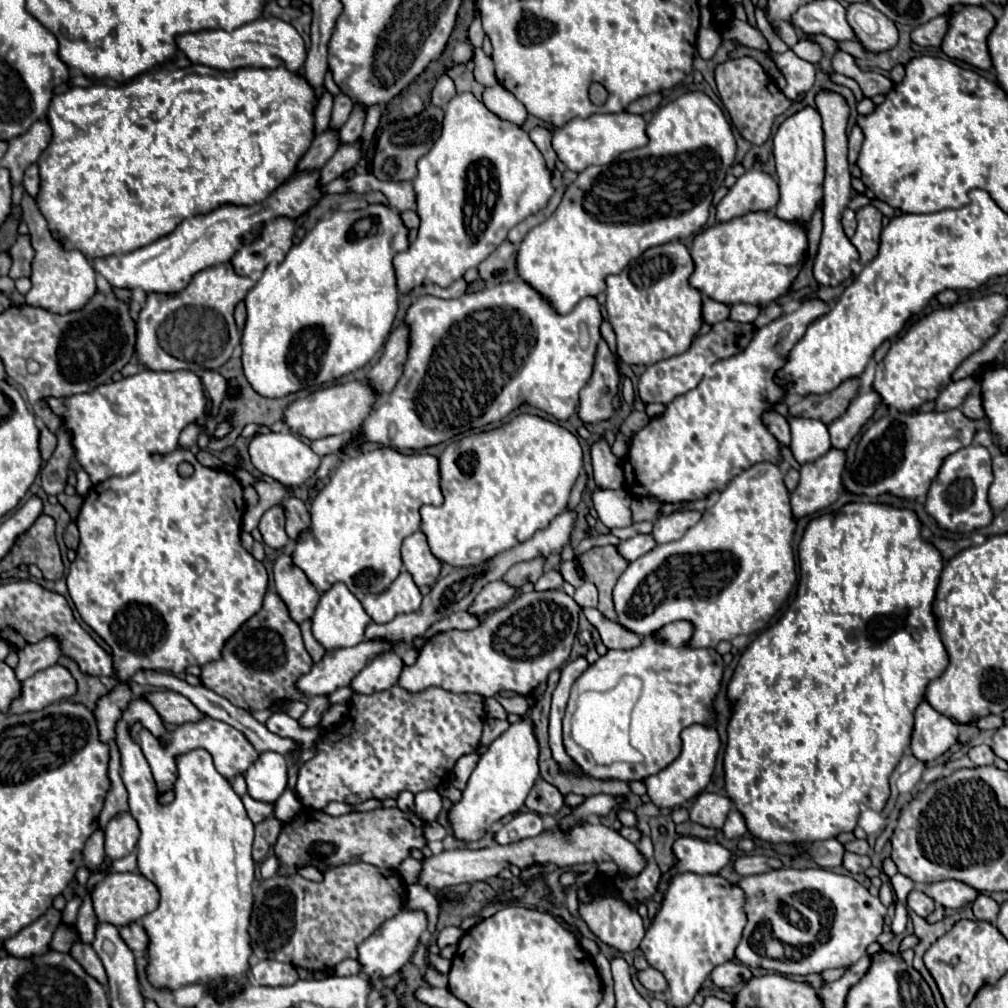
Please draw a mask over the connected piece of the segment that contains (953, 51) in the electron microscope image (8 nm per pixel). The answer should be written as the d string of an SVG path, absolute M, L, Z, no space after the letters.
M962 6L948 14L948 32L942 50L950 60L962 60L980 70L990 70L986 40L994 28L994 16L982 6Z

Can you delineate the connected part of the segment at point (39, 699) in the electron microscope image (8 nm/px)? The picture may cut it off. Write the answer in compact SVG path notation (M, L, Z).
M54 664L22 682L22 696L20 700L14 700L10 712L34 712L46 708L48 704L68 700L76 694L76 688L78 686L70 670L60 664Z

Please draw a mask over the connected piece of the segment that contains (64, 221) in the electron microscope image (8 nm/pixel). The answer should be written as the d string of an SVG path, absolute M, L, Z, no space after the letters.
M192 64L190 68L180 70L156 70L146 72L124 86L88 86L88 88L70 88L62 94L56 94L50 100L46 120L52 130L52 140L48 148L42 152L40 166L40 192L38 192L38 210L48 220L48 228L52 236L66 250L80 250L88 258L100 256L120 256L158 240L172 232L182 220L196 214L208 214L220 206L236 204L236 206L252 206L262 202L268 194L272 194L284 180L294 174L296 162L304 156L310 142L314 140L314 90L306 84L304 76L292 76L286 68L262 70L262 68L238 68L232 72L214 70L202 64Z

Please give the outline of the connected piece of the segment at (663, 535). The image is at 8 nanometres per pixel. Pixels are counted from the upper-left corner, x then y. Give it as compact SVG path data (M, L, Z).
M676 512L672 516L662 516L654 522L652 528L652 538L656 540L656 544L664 544L664 542L672 542L678 540L680 536L684 536L684 532L694 526L700 520L700 512Z

